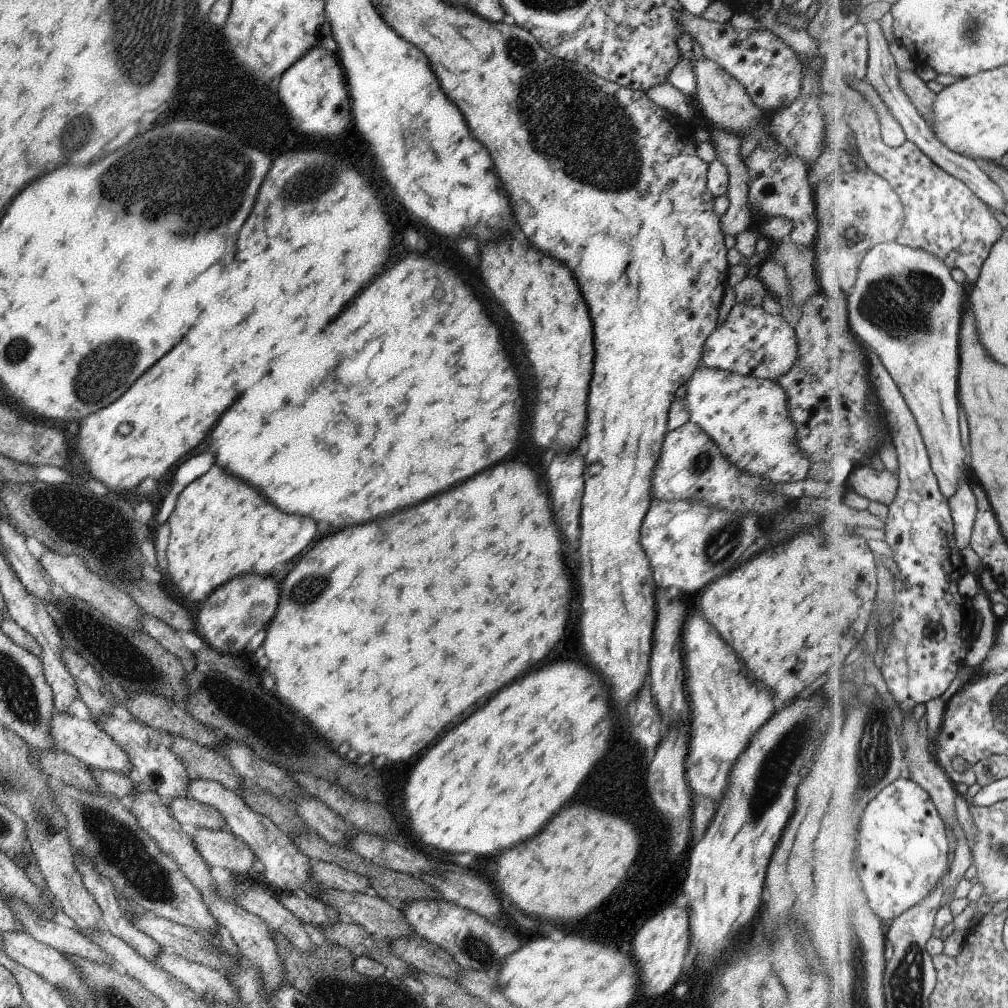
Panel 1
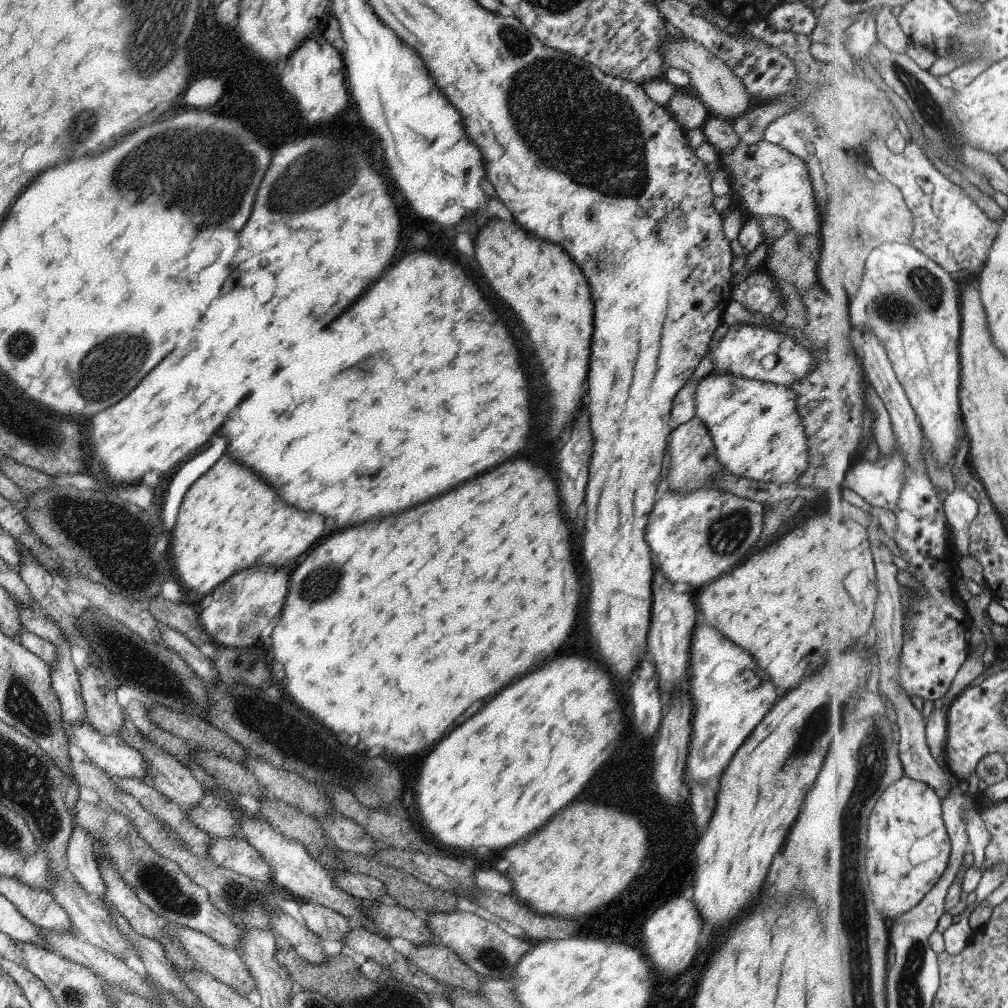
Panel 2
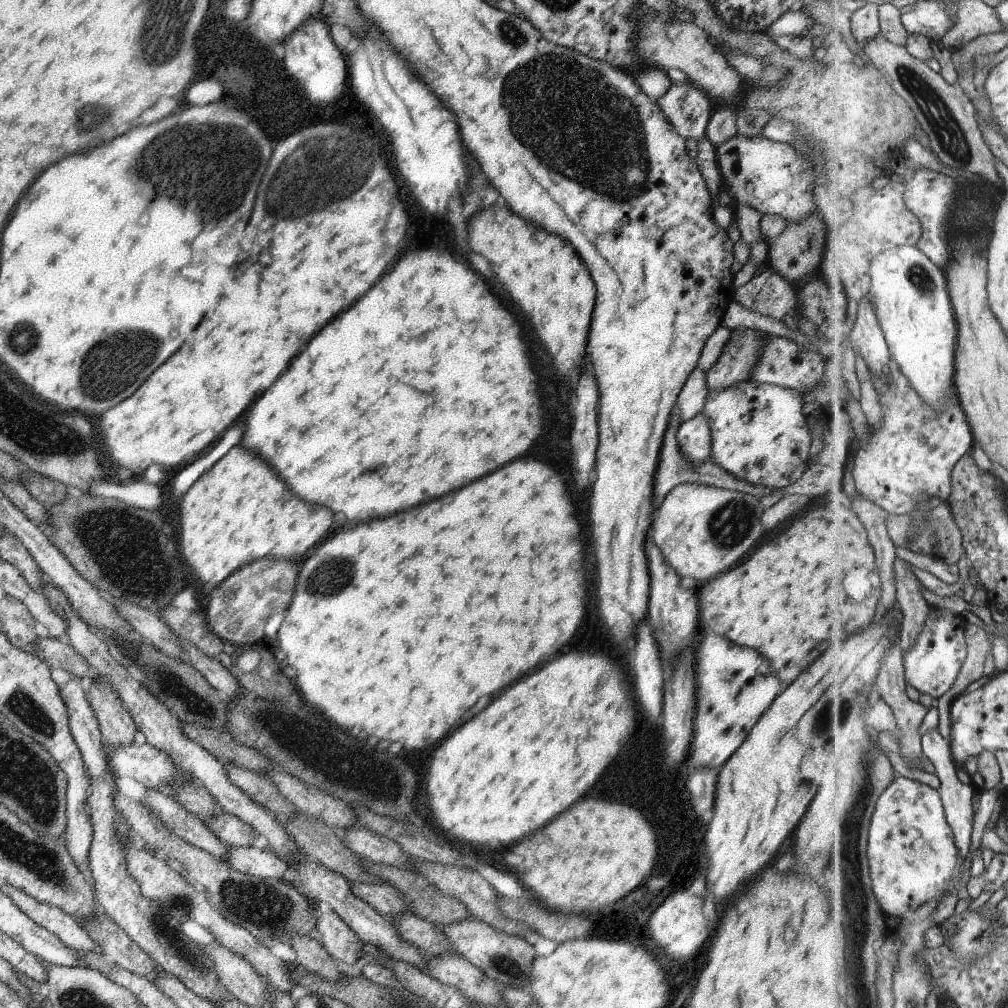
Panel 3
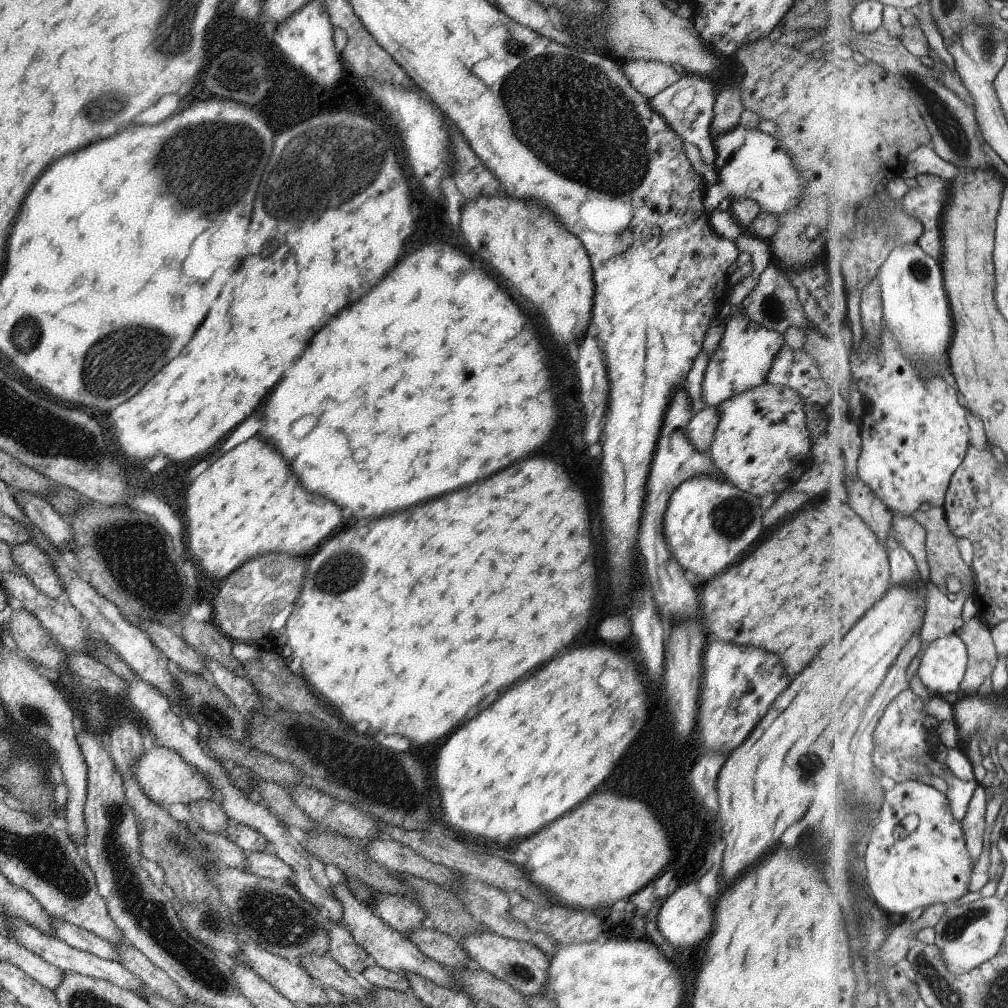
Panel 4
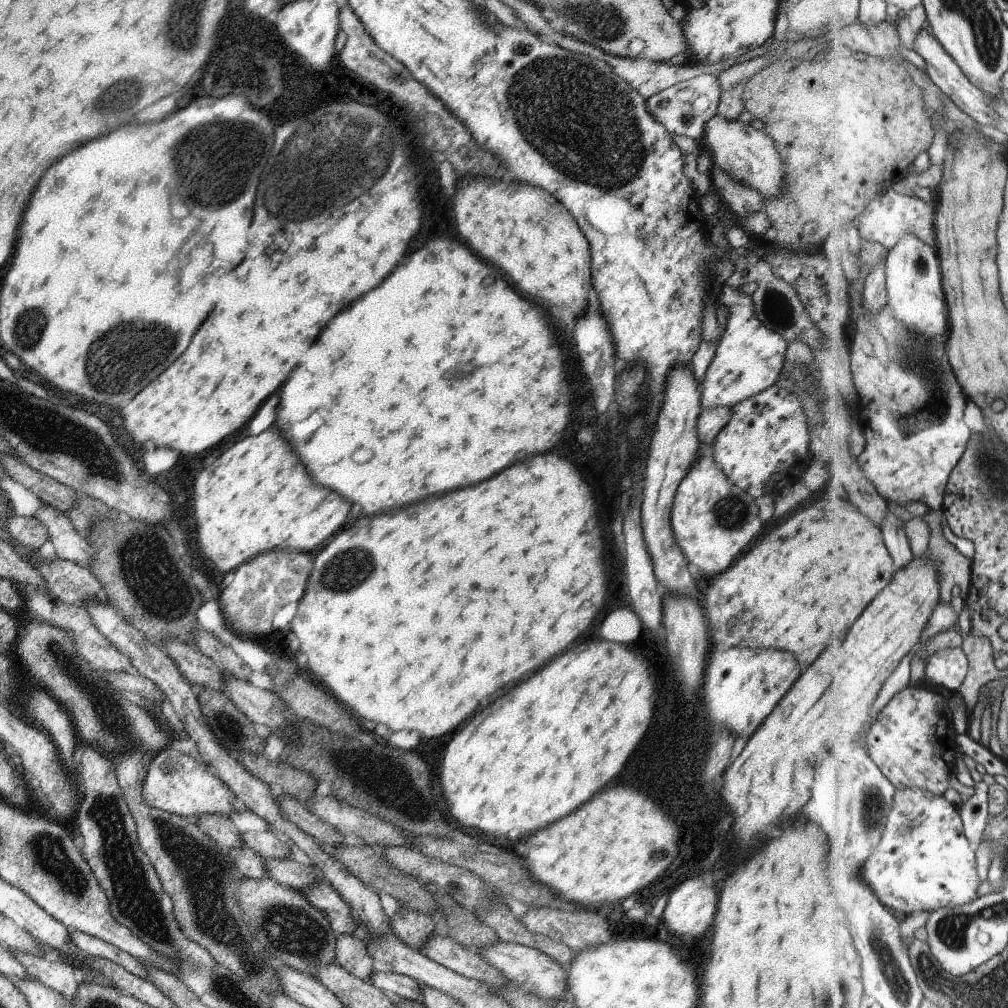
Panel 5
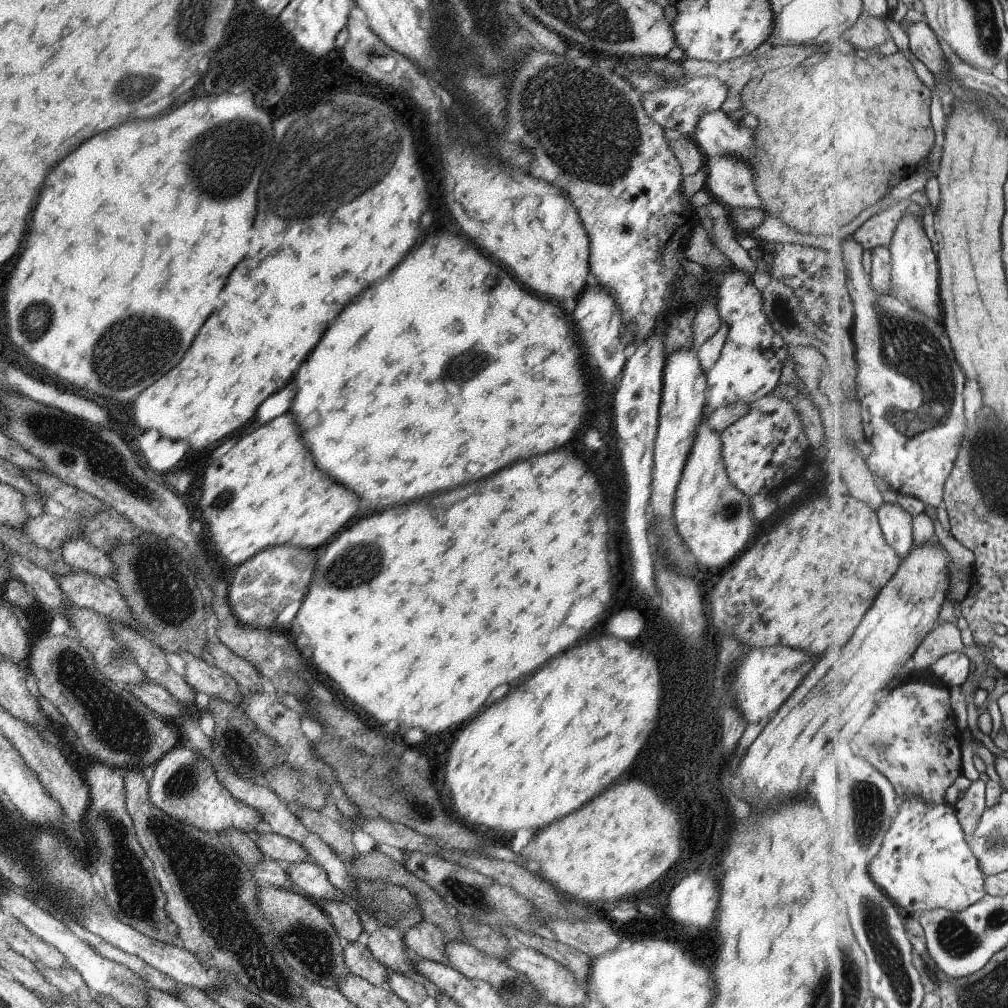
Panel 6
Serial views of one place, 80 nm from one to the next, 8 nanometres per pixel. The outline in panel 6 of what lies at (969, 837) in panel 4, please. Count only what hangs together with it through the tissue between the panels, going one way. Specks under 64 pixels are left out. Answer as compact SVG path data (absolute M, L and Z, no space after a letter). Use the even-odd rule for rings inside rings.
M976 779L971 782L965 794L955 804L960 823L967 835L976 833L979 821L987 808L986 806L985 782Z

